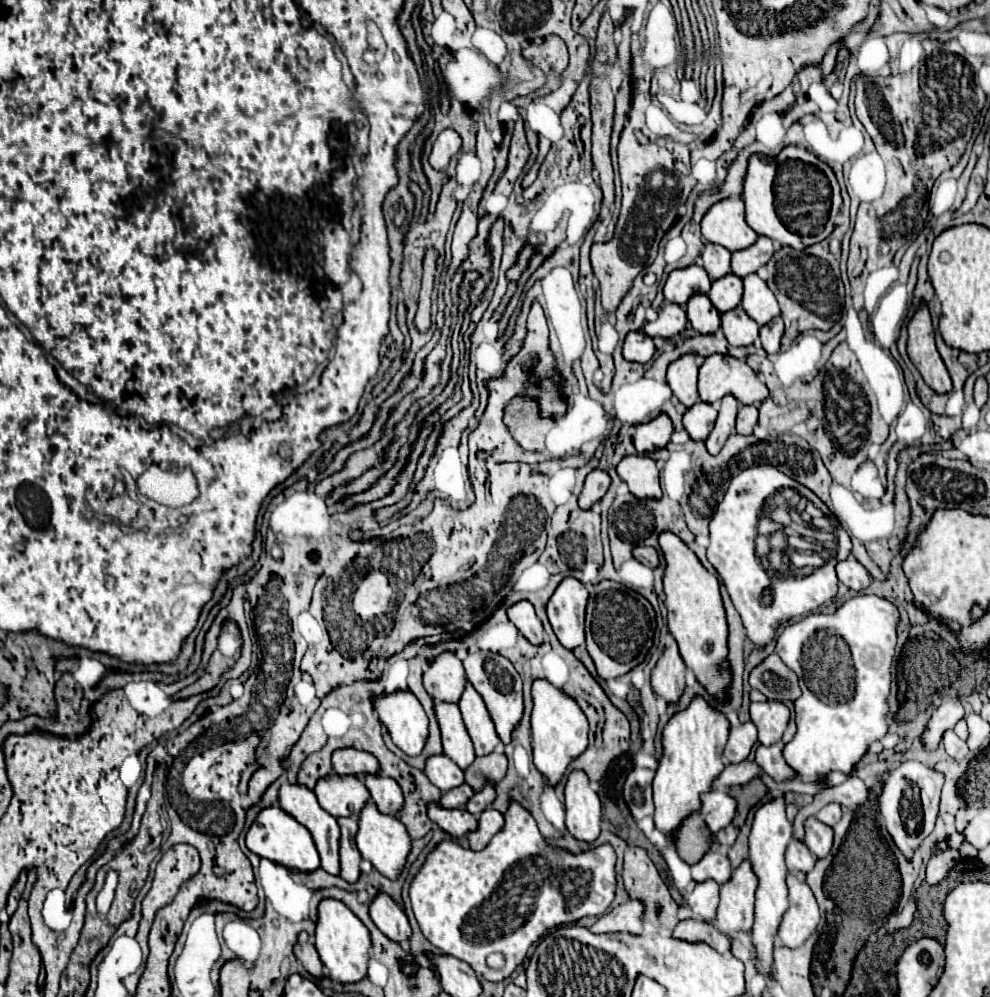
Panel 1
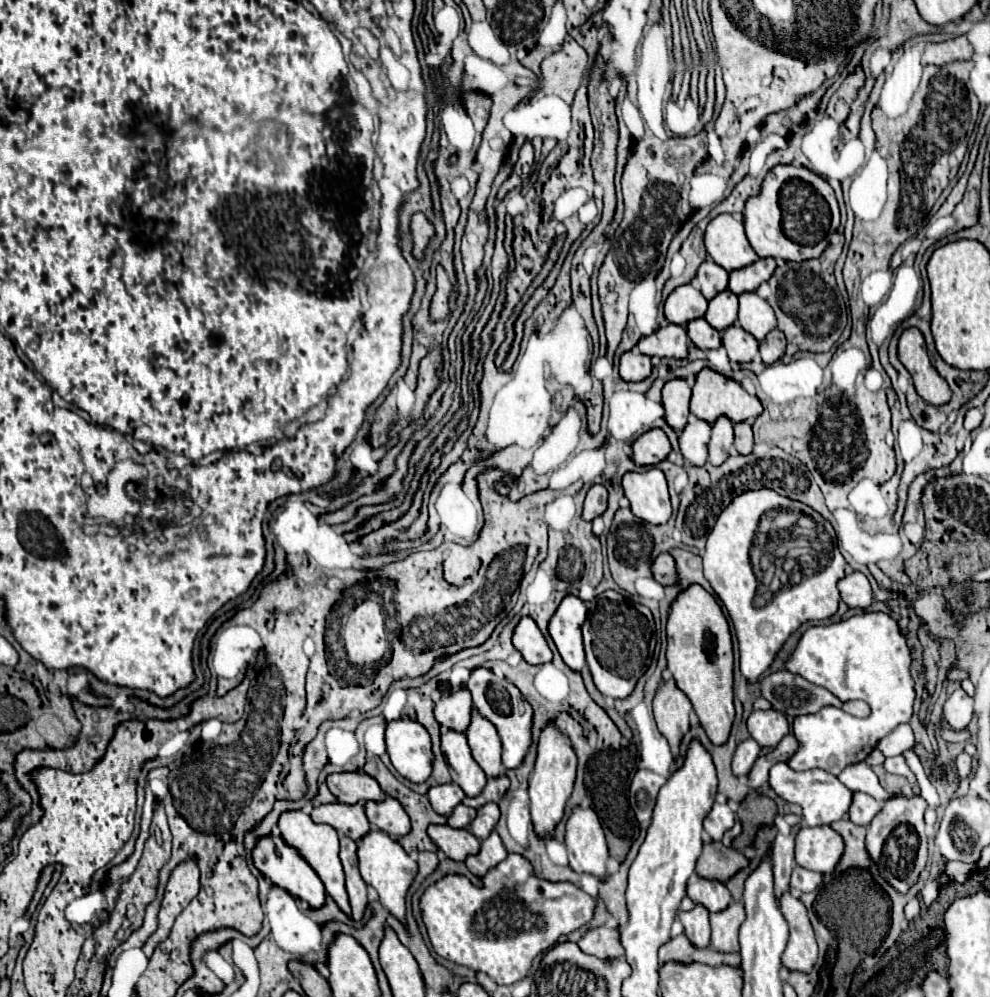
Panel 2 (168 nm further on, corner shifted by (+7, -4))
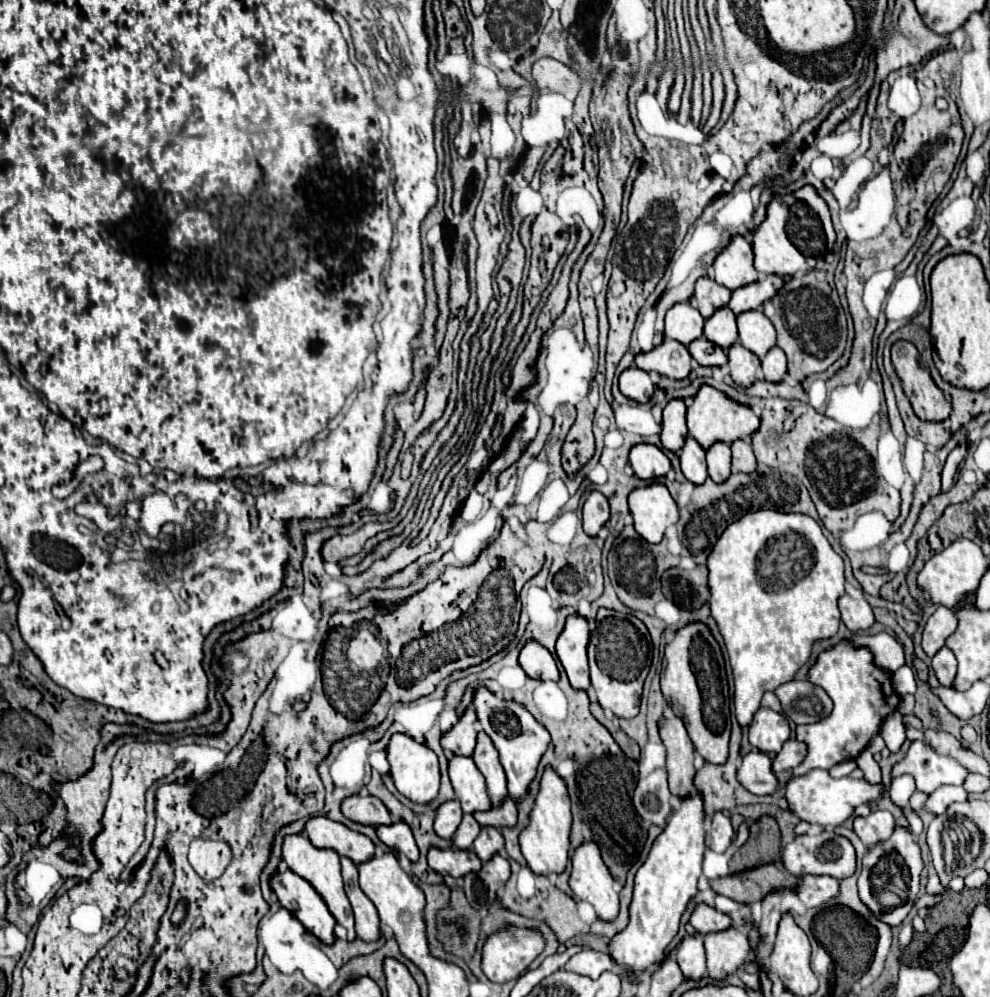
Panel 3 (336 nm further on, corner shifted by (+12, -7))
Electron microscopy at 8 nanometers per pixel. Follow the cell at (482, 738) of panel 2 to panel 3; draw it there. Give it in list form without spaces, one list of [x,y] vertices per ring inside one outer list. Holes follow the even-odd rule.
[[[482,731],[478,733],[478,743],[476,743],[472,759],[486,779],[492,805],[502,805],[502,801],[506,801],[506,797],[508,797],[506,775],[498,761],[498,751],[494,749],[490,737],[486,737],[486,733],[482,733]]]

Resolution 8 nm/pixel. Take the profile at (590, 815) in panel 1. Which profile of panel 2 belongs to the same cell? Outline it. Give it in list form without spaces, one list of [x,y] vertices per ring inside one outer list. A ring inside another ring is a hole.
[[[575,806],[565,824],[565,846],[569,854],[569,866],[581,874],[605,876],[605,862],[609,856],[605,834],[597,814],[591,808]]]

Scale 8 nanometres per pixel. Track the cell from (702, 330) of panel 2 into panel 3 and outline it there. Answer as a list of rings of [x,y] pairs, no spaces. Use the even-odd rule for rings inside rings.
[[[706,337],[692,341],[688,345],[688,351],[696,359],[696,363],[704,365],[704,367],[722,367],[728,363],[726,353],[722,349],[718,349],[718,345],[706,341]]]

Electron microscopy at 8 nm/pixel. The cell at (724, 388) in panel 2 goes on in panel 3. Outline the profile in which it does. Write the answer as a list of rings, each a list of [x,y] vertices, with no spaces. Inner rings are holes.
[[[702,385],[698,395],[692,399],[686,419],[688,419],[688,433],[702,445],[702,449],[710,449],[710,445],[714,445],[716,441],[734,443],[738,439],[750,439],[760,427],[760,419],[752,413],[750,407],[730,401],[724,393],[716,391],[710,385]]]

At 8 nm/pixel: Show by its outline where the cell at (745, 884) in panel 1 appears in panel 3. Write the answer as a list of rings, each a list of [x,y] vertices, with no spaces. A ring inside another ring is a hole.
[[[734,927],[722,933],[708,933],[704,937],[704,949],[708,975],[714,981],[724,981],[728,975],[732,975],[750,953],[748,939],[742,937]]]

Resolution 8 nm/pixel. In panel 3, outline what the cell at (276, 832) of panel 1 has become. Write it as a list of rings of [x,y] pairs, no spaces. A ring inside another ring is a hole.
[[[288,869],[286,873],[278,873],[272,879],[272,889],[278,895],[282,907],[288,909],[310,933],[314,933],[314,937],[326,945],[334,943],[336,919],[330,915],[324,899],[306,879]]]

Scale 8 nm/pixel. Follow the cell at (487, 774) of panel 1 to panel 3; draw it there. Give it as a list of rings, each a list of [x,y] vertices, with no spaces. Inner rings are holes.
[[[508,797],[502,807],[492,807],[486,813],[474,813],[474,819],[480,823],[480,827],[496,827],[496,829],[512,829],[518,823],[518,809],[514,801]]]

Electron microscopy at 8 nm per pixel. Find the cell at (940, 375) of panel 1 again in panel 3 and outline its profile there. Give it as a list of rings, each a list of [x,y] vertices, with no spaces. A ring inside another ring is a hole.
[[[896,341],[892,345],[892,363],[916,417],[922,421],[944,421],[950,417],[944,393],[934,385],[920,361],[918,349],[910,341]]]

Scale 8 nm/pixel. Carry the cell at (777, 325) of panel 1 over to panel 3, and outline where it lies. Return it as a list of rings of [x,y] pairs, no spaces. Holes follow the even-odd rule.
[[[780,347],[770,349],[770,353],[762,359],[762,373],[764,379],[770,383],[780,383],[786,375],[786,355]]]

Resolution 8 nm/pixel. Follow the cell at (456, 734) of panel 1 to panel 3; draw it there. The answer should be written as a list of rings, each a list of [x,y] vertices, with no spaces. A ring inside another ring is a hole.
[[[452,757],[448,773],[456,791],[456,799],[460,801],[464,813],[492,809],[486,781],[482,781],[482,773],[478,773],[478,767],[470,757]]]

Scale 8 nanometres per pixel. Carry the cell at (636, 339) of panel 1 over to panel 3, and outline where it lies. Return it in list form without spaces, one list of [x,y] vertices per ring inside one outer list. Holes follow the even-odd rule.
[[[630,367],[620,375],[620,391],[636,403],[648,403],[654,395],[654,383],[646,371]]]

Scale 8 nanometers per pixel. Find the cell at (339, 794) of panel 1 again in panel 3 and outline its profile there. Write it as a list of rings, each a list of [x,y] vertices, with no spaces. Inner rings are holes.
[[[312,817],[306,823],[304,833],[314,847],[334,849],[340,857],[350,857],[354,865],[366,863],[374,857],[374,843],[366,835],[350,831],[346,825],[326,817]]]

